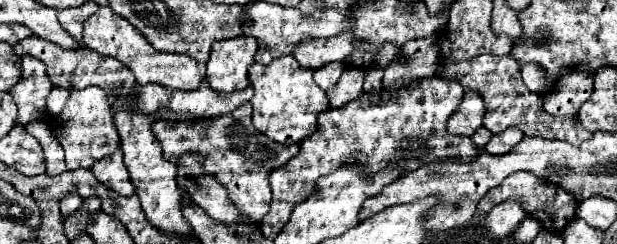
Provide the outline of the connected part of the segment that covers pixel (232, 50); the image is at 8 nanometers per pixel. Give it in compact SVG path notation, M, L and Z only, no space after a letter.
M237 36L213 42L207 62L207 82L217 92L235 92L249 86L247 68L255 62L255 38Z

